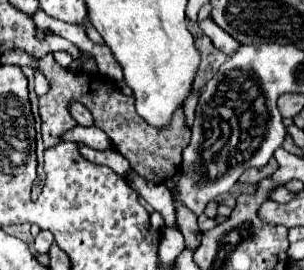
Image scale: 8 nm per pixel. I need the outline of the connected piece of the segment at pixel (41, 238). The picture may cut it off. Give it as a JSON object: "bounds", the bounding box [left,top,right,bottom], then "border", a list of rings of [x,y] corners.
{"bounds":[35,231,53,253],"border":[[[41,231],[35,237],[35,249],[37,249],[37,253],[47,253],[51,245],[53,245],[53,235],[49,231]]]}

